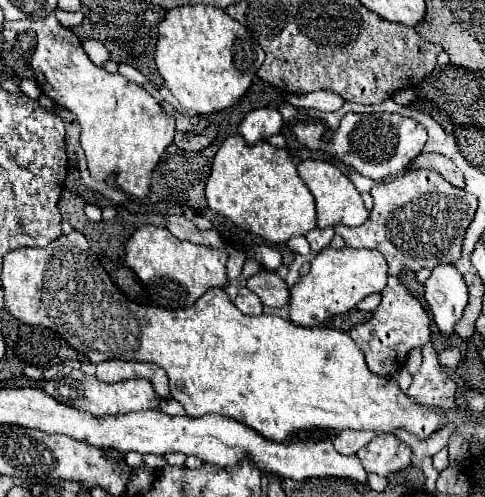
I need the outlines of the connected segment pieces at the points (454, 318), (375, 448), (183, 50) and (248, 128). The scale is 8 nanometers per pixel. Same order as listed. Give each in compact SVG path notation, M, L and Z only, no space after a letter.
M437 265L425 283L425 299L443 337L455 333L455 325L467 305L467 285L453 265Z
M377 435L371 443L359 449L357 457L369 473L387 477L411 465L413 451L407 443L399 441L395 435Z
M187 5L167 9L157 27L155 65L165 79L165 87L183 105L197 115L217 113L237 103L251 87L265 53L247 29L231 19L223 9L207 5Z
M263 107L245 115L245 119L239 125L239 133L245 137L247 145L253 145L257 141L269 139L271 135L281 133L281 127L283 127L281 113L273 107Z

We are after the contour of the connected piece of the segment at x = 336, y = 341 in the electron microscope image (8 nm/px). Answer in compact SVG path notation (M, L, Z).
M71 231L67 235L61 235L57 237L55 241L51 241L47 247L43 249L15 249L15 251L9 251L3 259L3 273L1 273L1 289L5 291L5 309L9 309L9 313L15 317L15 319L21 319L25 325L31 325L31 327L45 327L45 329L53 329L57 335L63 337L63 341L67 345L71 345L73 349L77 349L79 353L87 355L93 363L101 363L101 361L107 361L107 359L127 359L127 361L147 361L147 363L155 363L159 367L163 367L167 371L167 377L169 377L169 387L171 387L171 399L179 401L185 409L187 409L187 415L191 417L203 417L207 413L219 413L219 415L225 415L225 417L231 417L239 423L245 423L247 427L255 429L257 433L261 433L263 437L271 439L271 441L283 441L289 433L297 431L297 429L311 429L311 427L323 427L323 429L355 429L355 431L363 431L363 429L371 429L375 433L385 433L385 431L393 431L395 427L403 427L403 429L409 429L413 431L419 439L425 439L427 435L431 435L433 431L437 431L445 419L435 415L435 413L429 413L423 405L419 405L417 401L409 399L401 389L399 385L395 383L395 379L383 379L383 377L375 377L367 365L365 365L365 357L363 357L363 351L355 345L355 341L341 333L341 331L335 331L335 329L329 329L328 326L315 326L315 327L301 327L301 325L295 325L293 321L287 321L287 319L281 319L277 315L257 315L257 317L251 317L251 315L243 315L233 303L231 299L227 297L225 289L221 287L215 287L215 289L209 289L201 299L199 299L199 307L193 305L189 309L163 309L163 307L155 307L155 305L137 305L133 301L129 301L117 287L115 283L111 281L111 277L107 275L107 271L103 269L101 261L97 259L97 255L89 249L89 243L87 239L77 233L77 231Z

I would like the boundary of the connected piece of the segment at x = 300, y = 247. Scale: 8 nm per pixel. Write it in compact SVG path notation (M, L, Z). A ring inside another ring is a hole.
M301 235L301 237L293 237L293 239L289 239L287 245L289 245L289 249L291 249L293 253L299 253L299 255L311 255L311 249L309 249L307 239L305 239L303 235Z

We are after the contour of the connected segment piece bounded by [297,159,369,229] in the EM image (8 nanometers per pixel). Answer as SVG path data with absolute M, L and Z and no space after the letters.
M307 159L297 169L299 169L301 179L307 183L309 191L313 193L313 197L317 201L317 227L319 229L335 227L339 223L347 225L347 227L357 227L357 225L363 225L367 221L369 213L363 205L363 199L361 199L359 191L349 181L349 177L341 173L339 167L335 167L333 163L327 163L327 161Z

